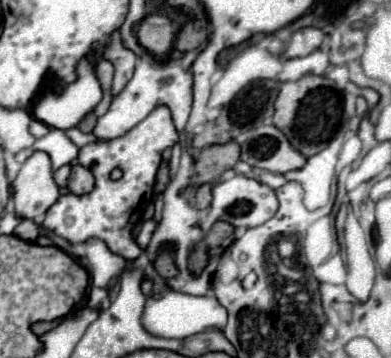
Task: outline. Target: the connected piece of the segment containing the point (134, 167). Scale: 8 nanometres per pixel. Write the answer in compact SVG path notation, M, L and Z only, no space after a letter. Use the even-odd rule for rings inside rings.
M157 106L145 120L139 122L139 126L135 126L121 138L97 140L93 144L83 146L79 150L77 160L93 172L95 188L83 196L59 196L59 200L47 210L43 226L69 242L85 242L89 238L99 238L111 248L111 252L123 256L125 260L135 260L141 254L141 248L131 236L135 216L139 216L153 198L155 174L163 160L163 150L171 148L177 142L179 134L173 126L169 108ZM113 168L123 170L123 178L117 182L109 178Z

